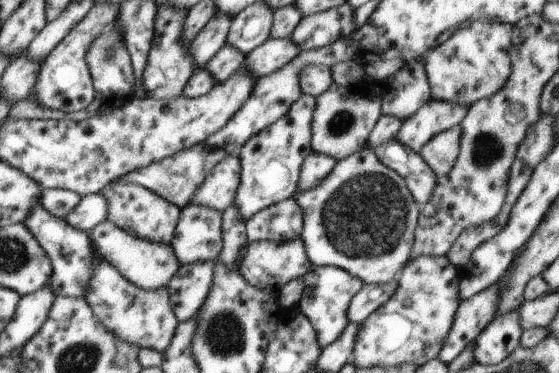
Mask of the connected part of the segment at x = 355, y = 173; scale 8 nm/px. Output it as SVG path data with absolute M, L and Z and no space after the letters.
M365 148L338 160L332 172L318 186L304 192L297 191L294 200L302 212L303 230L300 238L312 265L333 265L360 278L365 285L382 285L395 281L404 264L410 261L421 206L407 191L404 180L394 170L386 168L373 150Z

